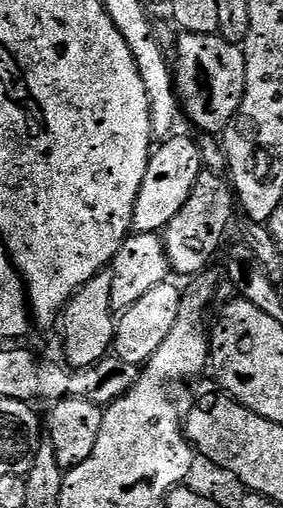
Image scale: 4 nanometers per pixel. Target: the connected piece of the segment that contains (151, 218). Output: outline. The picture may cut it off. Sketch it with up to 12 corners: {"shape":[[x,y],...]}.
{"shape":[[199,141],[153,149],[136,198],[135,233],[161,233],[204,170]]}

